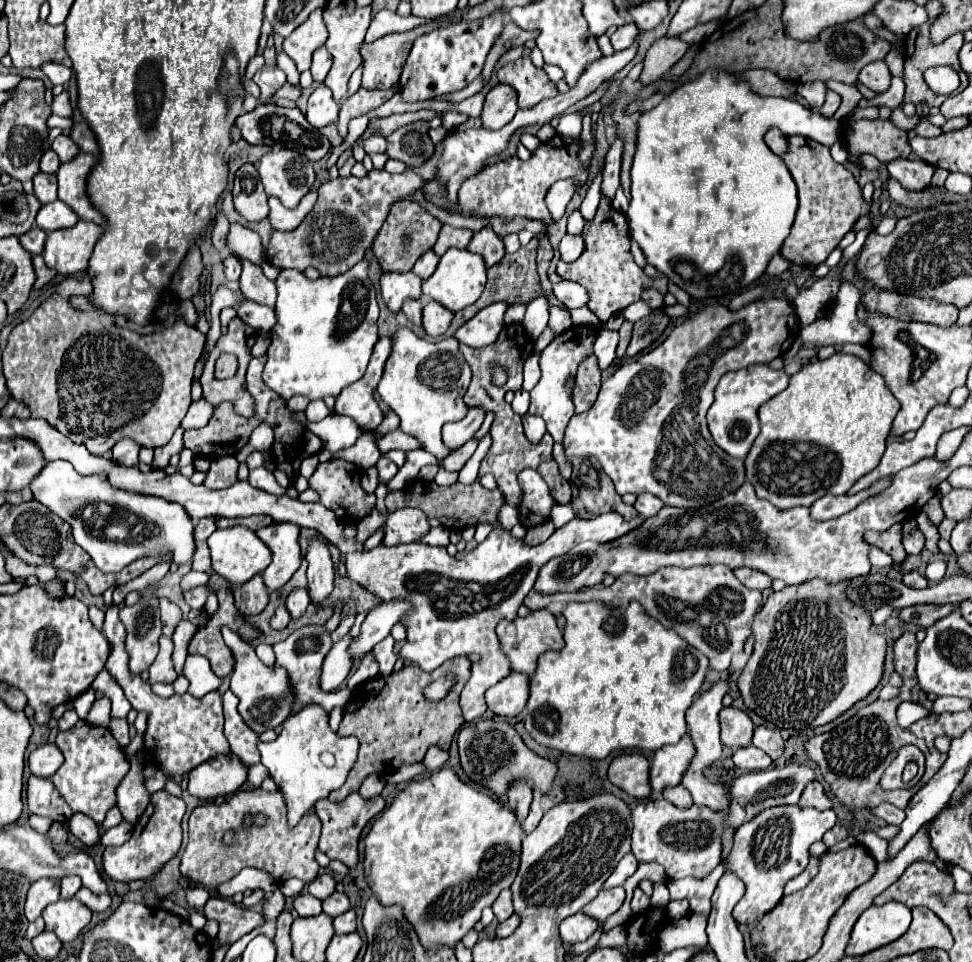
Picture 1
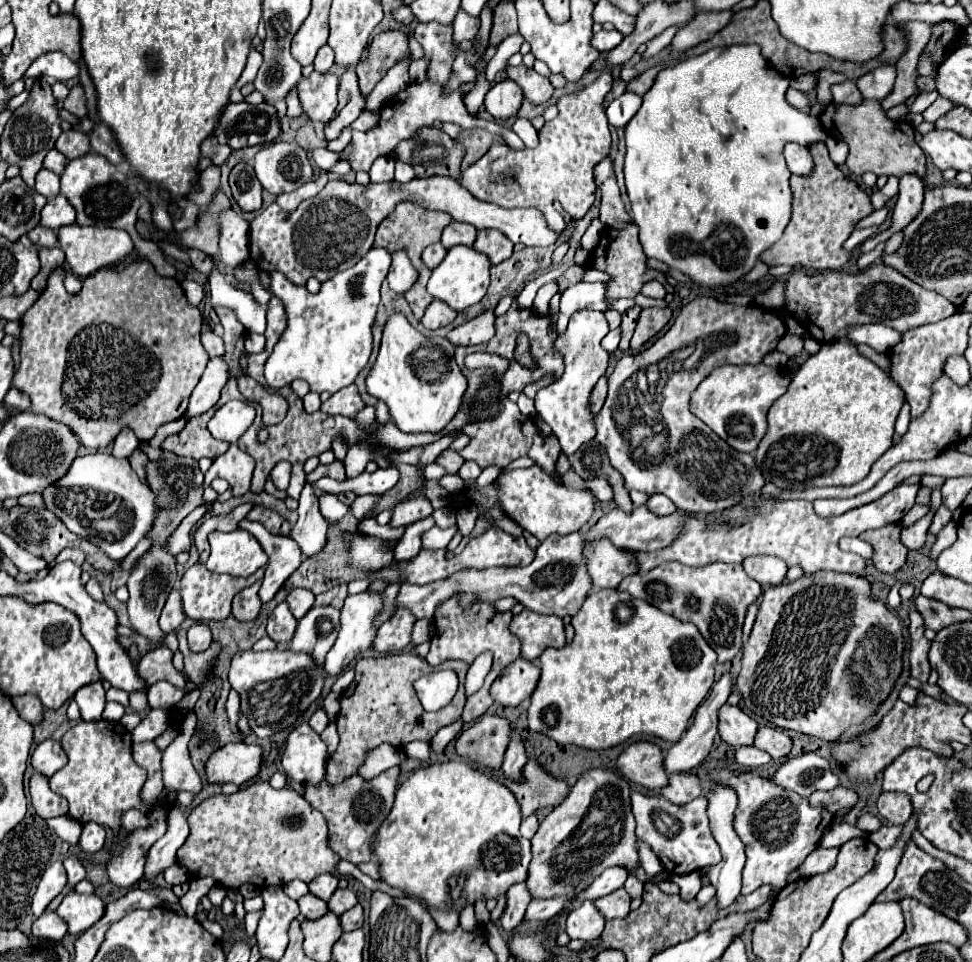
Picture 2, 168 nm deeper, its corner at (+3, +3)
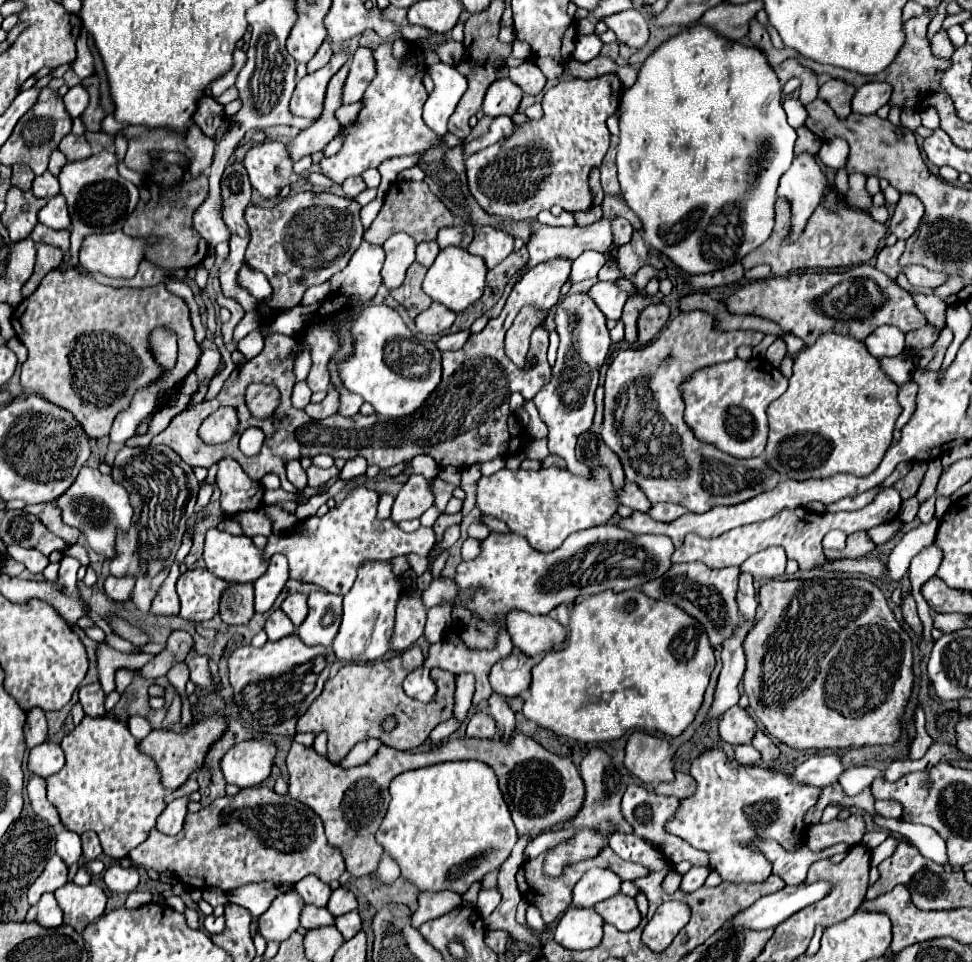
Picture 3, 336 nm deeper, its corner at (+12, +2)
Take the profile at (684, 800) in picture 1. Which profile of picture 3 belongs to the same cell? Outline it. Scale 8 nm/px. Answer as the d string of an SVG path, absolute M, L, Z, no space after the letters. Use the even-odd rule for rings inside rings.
M676 772L674 782L660 782L654 786L656 794L664 794L664 796L674 796L678 800L684 800L688 796L692 796L696 790L696 780L690 774L682 774Z

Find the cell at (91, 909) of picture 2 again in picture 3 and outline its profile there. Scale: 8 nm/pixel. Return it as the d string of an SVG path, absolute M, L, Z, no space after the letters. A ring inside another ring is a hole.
M68 882L62 888L58 888L54 896L64 912L64 924L80 932L90 922L100 918L106 908L106 894L96 884L76 886L74 882Z

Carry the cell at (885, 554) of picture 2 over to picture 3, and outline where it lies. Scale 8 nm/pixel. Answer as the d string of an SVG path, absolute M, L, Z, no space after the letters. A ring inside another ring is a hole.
M854 532L848 536L846 548L844 550L826 550L826 556L830 560L838 560L838 558L864 558L868 554L872 554L876 550L876 544L872 542L872 538L868 536L868 532Z

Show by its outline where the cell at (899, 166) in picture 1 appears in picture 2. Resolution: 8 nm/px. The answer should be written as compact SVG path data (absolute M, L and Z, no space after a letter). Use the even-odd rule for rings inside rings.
M905 175L899 181L899 195L893 209L893 225L883 231L883 241L887 241L897 231L905 231L905 227L921 213L923 209L923 181L917 175Z

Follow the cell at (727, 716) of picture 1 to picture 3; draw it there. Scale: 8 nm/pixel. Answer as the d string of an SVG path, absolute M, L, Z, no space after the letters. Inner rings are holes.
M738 706L726 710L720 718L720 738L732 746L748 744L754 732L756 732L756 724L752 716Z

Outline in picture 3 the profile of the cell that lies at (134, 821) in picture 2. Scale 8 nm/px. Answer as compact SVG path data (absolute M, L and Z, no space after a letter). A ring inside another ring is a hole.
M266 786L244 788L236 796L216 798L210 806L204 806L198 812L188 812L184 820L184 828L176 836L160 834L154 828L152 834L148 834L148 838L130 852L130 858L136 866L152 868L156 872L172 870L180 878L180 882L190 888L204 890L204 888L216 886L216 888L222 888L224 892L236 890L250 882L264 882L264 880L276 882L276 884L282 884L282 882L296 884L308 874L314 874L322 882L328 884L332 880L338 880L342 872L346 870L342 868L340 850L332 848L326 842L322 820L314 814L314 810L290 798L288 794L286 796L276 794L274 790Z

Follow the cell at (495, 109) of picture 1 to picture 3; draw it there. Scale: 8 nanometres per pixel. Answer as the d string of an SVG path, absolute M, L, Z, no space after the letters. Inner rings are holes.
M500 78L488 88L486 98L482 102L482 112L490 118L496 118L502 114L512 116L518 110L522 96L524 96L522 90L514 82L510 82L508 78Z

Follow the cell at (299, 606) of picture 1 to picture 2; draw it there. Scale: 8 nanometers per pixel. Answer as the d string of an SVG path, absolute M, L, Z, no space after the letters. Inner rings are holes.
M293 589L287 597L287 605L297 621L307 615L307 611L313 607L313 601L315 601L315 595L305 589Z

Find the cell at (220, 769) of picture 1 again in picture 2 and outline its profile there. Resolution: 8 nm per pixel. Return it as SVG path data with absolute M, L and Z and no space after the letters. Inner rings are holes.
M227 743L217 749L207 761L209 783L235 783L245 785L255 779L263 763L263 751L259 745Z

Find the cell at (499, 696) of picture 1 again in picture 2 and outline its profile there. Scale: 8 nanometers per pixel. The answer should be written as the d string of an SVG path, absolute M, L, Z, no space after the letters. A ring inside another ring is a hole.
M519 657L495 679L491 695L505 707L517 707L521 701L531 697L539 683L539 675L541 667L535 661L525 661L523 657Z

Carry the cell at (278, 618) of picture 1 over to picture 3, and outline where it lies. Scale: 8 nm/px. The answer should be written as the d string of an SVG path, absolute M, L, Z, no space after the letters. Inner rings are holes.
M274 610L270 614L270 618L266 620L264 632L268 634L268 640L280 640L280 638L286 638L294 632L294 624L290 622L290 618L282 610Z

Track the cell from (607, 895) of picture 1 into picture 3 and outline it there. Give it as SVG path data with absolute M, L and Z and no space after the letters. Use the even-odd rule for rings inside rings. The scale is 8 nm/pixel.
M616 894L608 900L602 900L594 908L604 918L604 922L614 924L620 932L634 930L640 924L640 918L642 918L638 908L636 908L634 898L624 896L624 894Z

